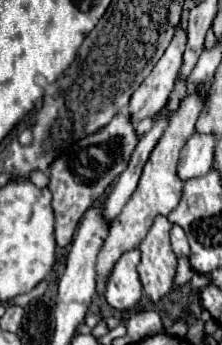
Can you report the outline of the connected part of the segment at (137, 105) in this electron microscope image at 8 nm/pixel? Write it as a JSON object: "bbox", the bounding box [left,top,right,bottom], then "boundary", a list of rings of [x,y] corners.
{"bbox":[128,28,186,122],"boundary":[[[176,28],[174,40],[170,42],[164,56],[158,60],[150,76],[142,82],[142,86],[132,94],[128,114],[132,122],[140,122],[146,116],[156,116],[162,106],[168,102],[168,96],[174,88],[174,80],[182,66],[182,54],[186,46],[186,32]]]}

